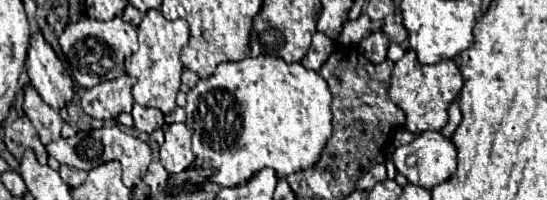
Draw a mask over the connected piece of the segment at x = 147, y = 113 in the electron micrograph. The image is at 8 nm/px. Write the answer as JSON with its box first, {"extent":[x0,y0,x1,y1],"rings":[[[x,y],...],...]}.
{"extent":[133,105,165,133],"rings":[[[133,105],[133,121],[135,121],[135,129],[145,131],[145,133],[153,133],[155,129],[161,129],[165,125],[163,121],[163,113],[159,109],[151,109],[151,107],[143,107],[143,105]]]}

